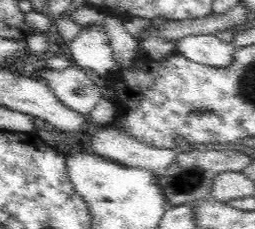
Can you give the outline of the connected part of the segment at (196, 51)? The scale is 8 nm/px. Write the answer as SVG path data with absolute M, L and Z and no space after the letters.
M214 34L186 35L176 40L174 50L174 53L210 67L230 67L237 57L237 52L237 47L222 42Z

